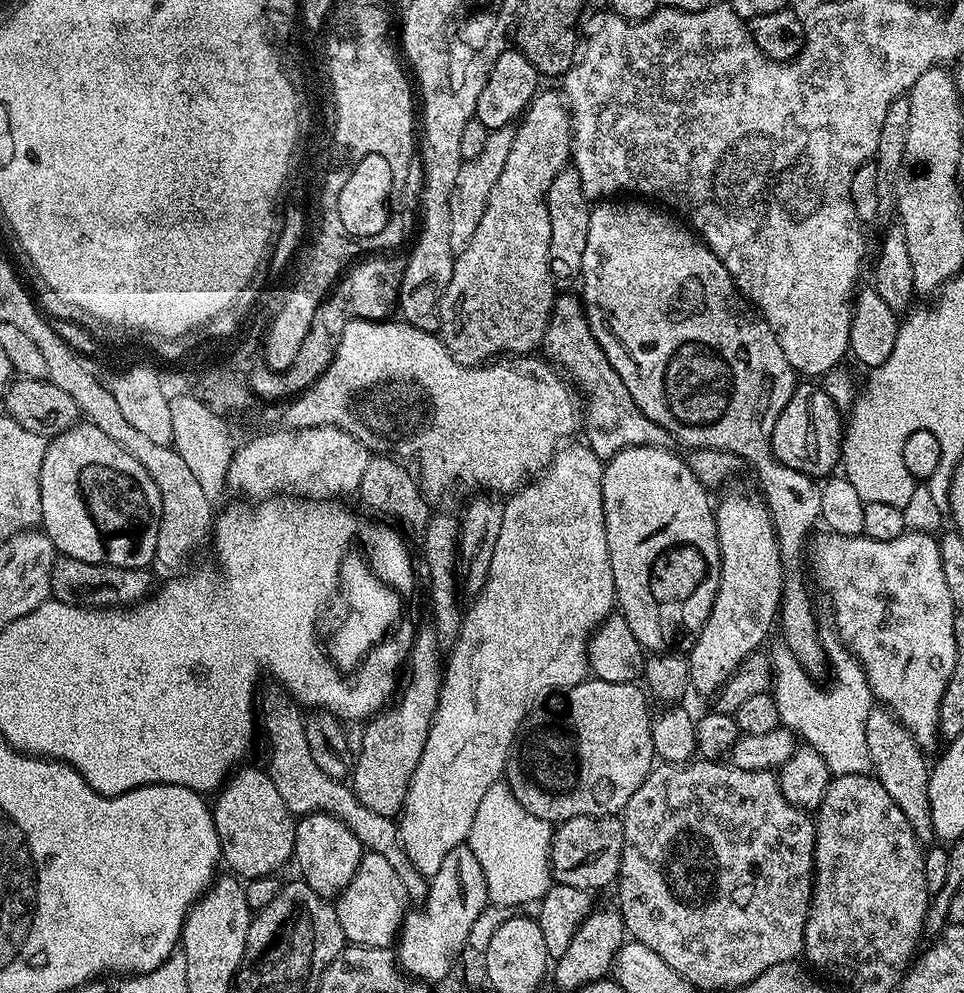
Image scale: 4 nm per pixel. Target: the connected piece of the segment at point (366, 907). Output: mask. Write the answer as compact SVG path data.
M365 851L360 859L358 870L354 870L354 878L350 878L350 886L346 886L346 890L342 890L334 900L345 941L349 945L375 948L392 948L397 943L400 930L406 924L404 911L408 904L410 897L406 886L402 886L402 878L398 878L398 870L394 870L394 866L390 866L382 854L370 851Z

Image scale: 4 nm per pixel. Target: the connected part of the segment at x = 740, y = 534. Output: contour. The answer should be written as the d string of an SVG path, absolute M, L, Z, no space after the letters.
M732 492L718 500L714 511L720 547L720 589L710 618L706 618L687 653L691 687L709 694L719 692L740 663L763 645L760 643L777 623L783 597L783 566L768 505L759 495Z

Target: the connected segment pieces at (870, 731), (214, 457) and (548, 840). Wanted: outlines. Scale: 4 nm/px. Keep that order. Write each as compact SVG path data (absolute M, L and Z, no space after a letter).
M883 706L873 707L866 718L866 750L870 750L872 772L886 786L886 794L894 798L894 806L906 814L906 822L914 830L917 840L933 839L932 815L930 814L930 790L928 789L929 761L924 761L925 749L902 726L902 722Z
M191 394L176 397L173 395L169 401L172 412L173 448L181 455L194 478L201 484L202 494L206 500L213 506L223 505L224 496L228 494L228 468L235 452L227 419L218 412L210 410L204 402L198 401Z
M497 782L486 790L486 798L478 802L478 810L474 814L472 835L466 843L472 848L482 866L482 874L486 878L488 899L493 905L509 910L515 909L515 904L532 904L544 899L554 881L552 878L552 833L553 825L547 820L531 813L520 804L507 783Z

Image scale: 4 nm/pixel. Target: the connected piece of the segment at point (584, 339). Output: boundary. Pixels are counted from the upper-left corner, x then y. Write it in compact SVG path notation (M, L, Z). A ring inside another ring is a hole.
M557 295L542 341L542 352L551 363L567 373L571 383L579 389L582 396L584 391L584 396L588 399L588 405L585 403L582 408L586 417L586 428L588 424L586 443L601 461L606 462L614 454L634 446L662 448L669 443L668 432L662 426L658 426L658 422L650 422L642 415L634 398L630 398L630 390L626 390L626 382L618 378L618 370L614 370L606 354L602 354L602 346L598 346L590 330L579 295Z

